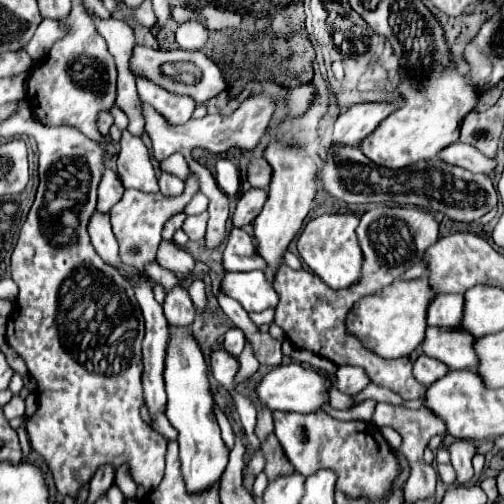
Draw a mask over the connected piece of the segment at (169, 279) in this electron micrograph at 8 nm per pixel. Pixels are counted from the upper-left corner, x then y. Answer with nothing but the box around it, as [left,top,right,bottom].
[144,261,181,293]

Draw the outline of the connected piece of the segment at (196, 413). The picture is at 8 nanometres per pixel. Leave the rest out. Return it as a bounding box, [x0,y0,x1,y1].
[165,326,229,492]

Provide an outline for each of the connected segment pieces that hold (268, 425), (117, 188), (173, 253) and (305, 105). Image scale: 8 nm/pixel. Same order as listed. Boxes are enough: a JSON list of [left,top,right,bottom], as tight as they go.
[[255,408,273,440],[97,170,123,214],[157,240,195,274],[285,82,317,116]]

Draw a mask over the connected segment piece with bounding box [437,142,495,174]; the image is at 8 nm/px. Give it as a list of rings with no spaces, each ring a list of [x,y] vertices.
[[[463,142],[449,144],[445,150],[439,152],[437,158],[447,164],[461,166],[461,168],[475,172],[475,174],[493,174],[493,170],[495,170],[495,160],[481,156],[473,146],[463,144]]]

